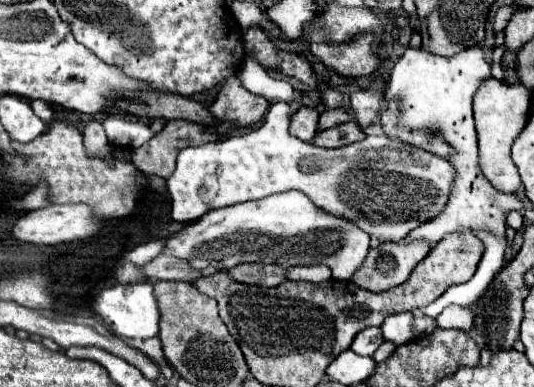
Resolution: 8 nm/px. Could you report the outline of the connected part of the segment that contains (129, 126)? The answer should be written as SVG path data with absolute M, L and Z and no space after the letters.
M106 117L102 123L104 123L104 129L106 129L110 143L116 147L138 149L140 145L144 145L152 137L148 123L146 121L142 123L140 119L126 121L120 117Z

